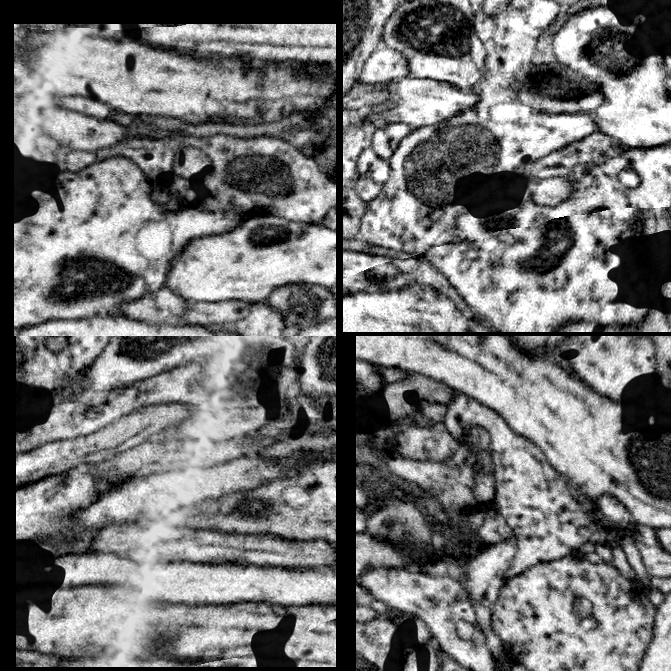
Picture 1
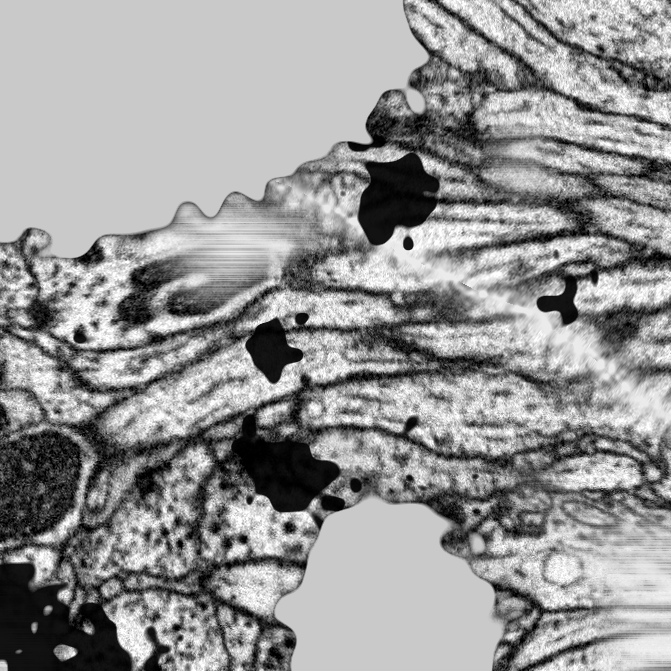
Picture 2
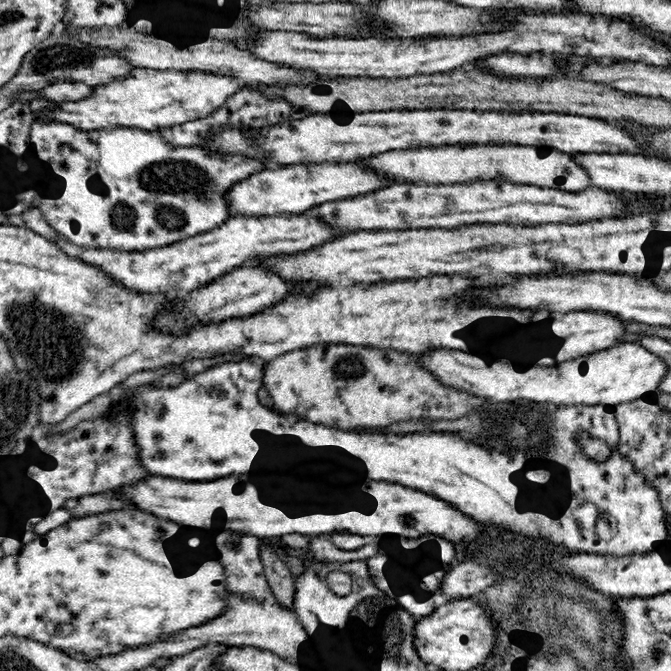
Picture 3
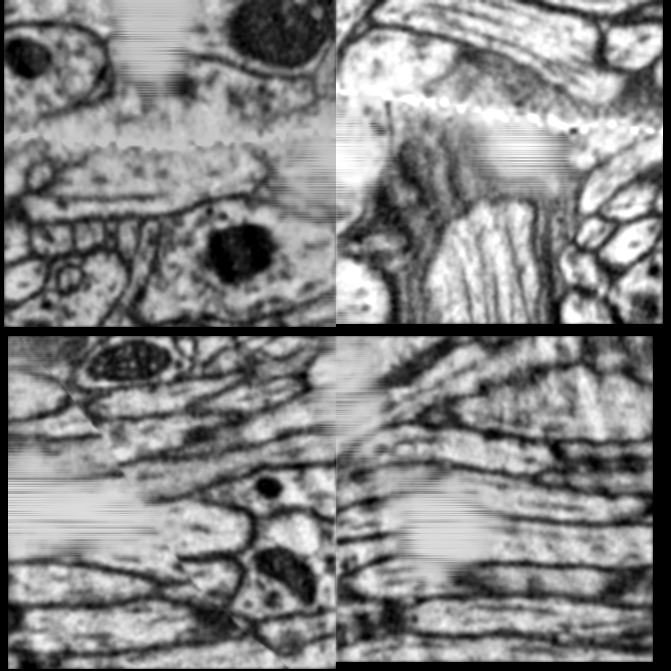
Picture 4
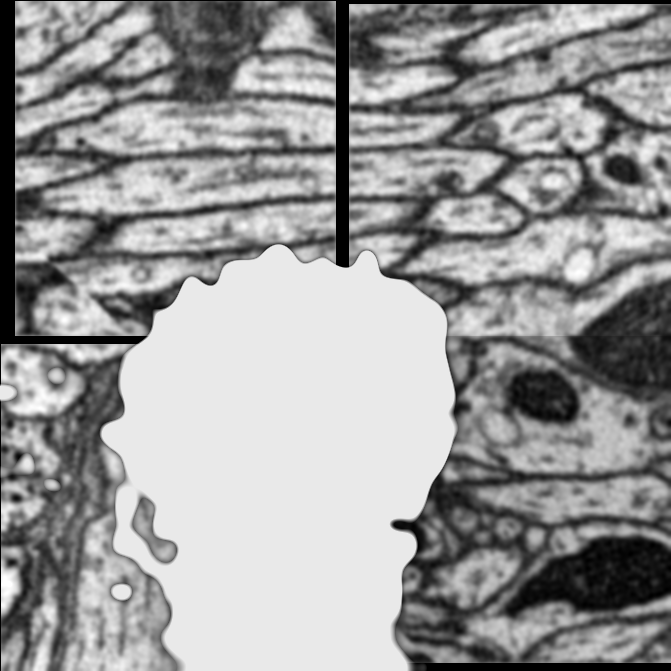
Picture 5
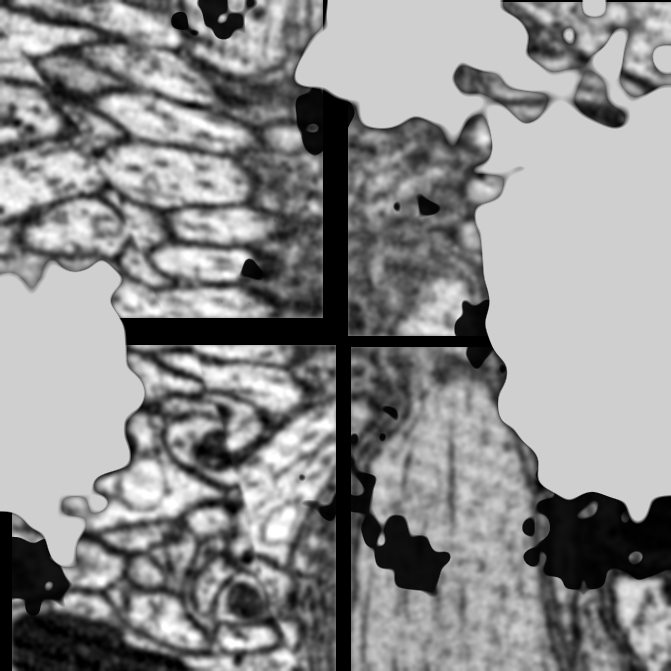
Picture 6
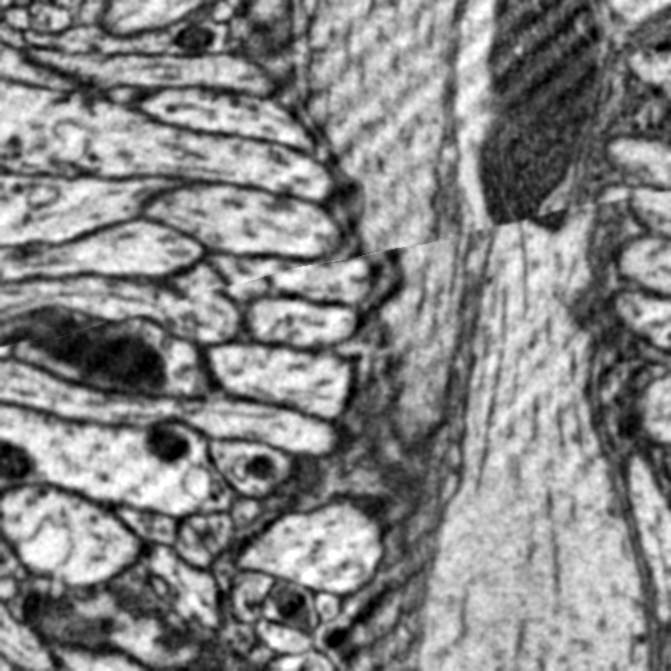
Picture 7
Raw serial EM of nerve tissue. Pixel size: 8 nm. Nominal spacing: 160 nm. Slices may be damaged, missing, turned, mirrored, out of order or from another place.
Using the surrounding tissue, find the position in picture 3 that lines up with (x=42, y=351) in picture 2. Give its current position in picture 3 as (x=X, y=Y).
(x=37, y=256)

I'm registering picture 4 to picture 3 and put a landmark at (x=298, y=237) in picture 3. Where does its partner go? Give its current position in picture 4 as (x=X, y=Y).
(x=98, y=600)

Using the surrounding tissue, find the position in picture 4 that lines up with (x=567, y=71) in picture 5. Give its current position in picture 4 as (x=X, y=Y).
(x=234, y=476)

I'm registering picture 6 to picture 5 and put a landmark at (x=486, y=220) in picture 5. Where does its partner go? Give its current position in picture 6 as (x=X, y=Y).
(x=150, y=233)

